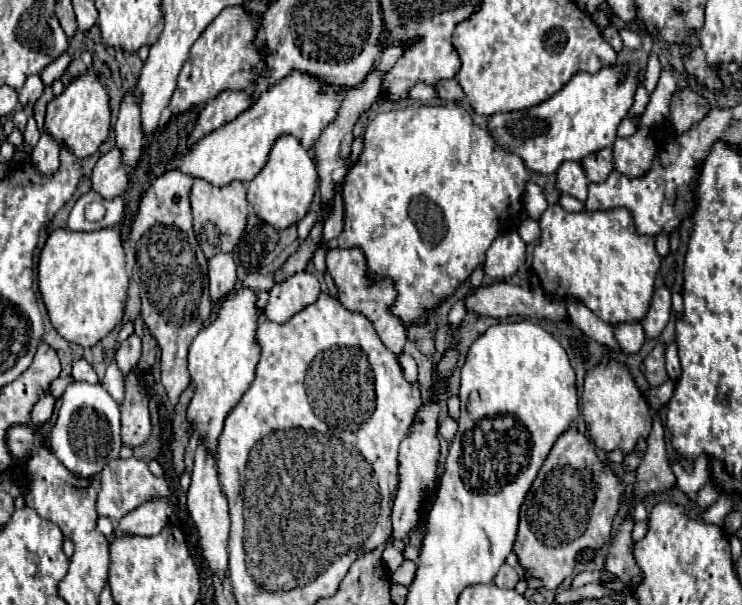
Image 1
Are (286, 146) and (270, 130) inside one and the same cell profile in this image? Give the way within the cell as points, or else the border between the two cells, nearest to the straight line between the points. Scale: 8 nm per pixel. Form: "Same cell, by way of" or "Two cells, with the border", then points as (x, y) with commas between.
Two cells, with the border (246, 184), (252, 181), (264, 168), (273, 144), (280, 137), (292, 135), (306, 149), (312, 151)

